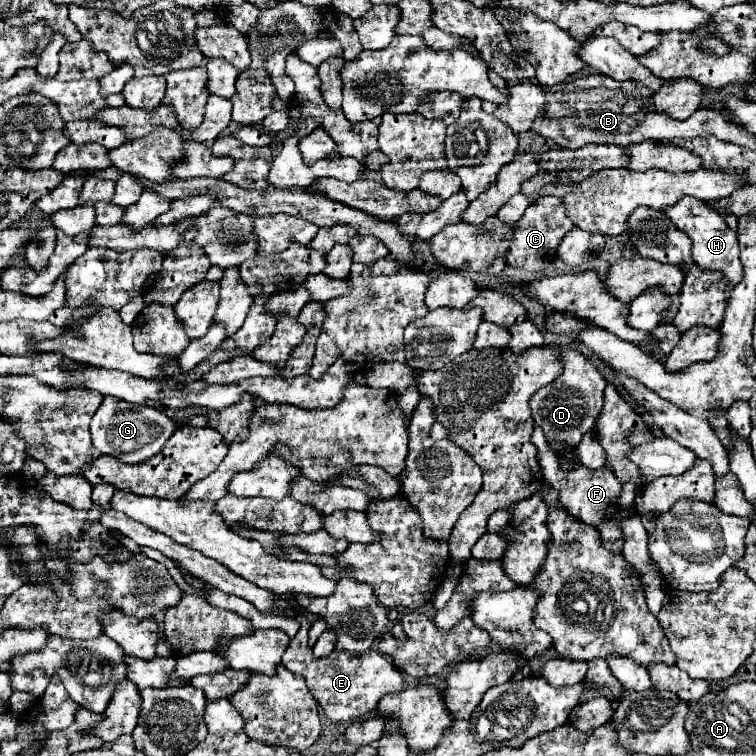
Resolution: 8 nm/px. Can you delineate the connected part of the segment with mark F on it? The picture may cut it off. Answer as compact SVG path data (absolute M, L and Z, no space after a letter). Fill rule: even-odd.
M539 426L533 432L533 444L539 450L539 464L541 464L543 476L547 478L545 482L549 482L555 490L559 490L561 502L563 502L563 506L567 508L569 514L573 514L581 522L593 526L593 524L599 524L603 518L609 518L609 516L616 512L623 484L617 480L617 476L613 474L611 468L603 466L603 468L597 468L597 470L589 470L587 466L581 464L581 466L577 466L575 470L569 470L569 472L561 470L557 454L547 444L547 438L543 436L543 430Z

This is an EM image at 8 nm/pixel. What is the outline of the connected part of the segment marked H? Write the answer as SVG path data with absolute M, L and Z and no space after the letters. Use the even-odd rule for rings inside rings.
M685 196L683 200L679 200L677 204L673 204L671 208L665 208L665 214L671 218L671 222L683 230L691 242L693 242L693 260L699 268L707 268L707 270L721 270L727 280L731 280L733 284L739 284L743 278L743 264L739 260L739 244L737 244L737 234L725 224L725 220L721 218L719 212L715 212L715 208L711 208L709 204L695 200L691 196Z

